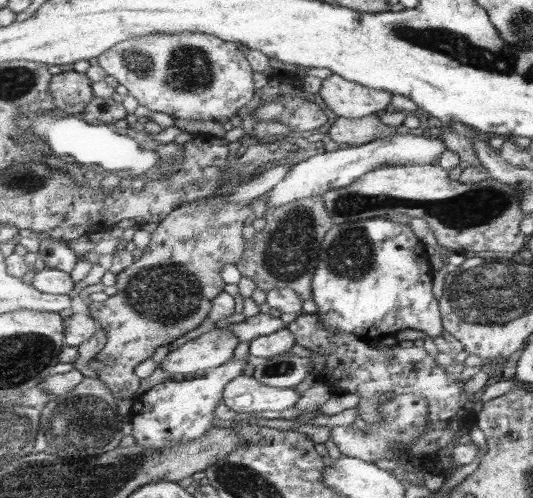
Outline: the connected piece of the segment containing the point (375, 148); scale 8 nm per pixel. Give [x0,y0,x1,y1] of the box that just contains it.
[264,132,448,209]

